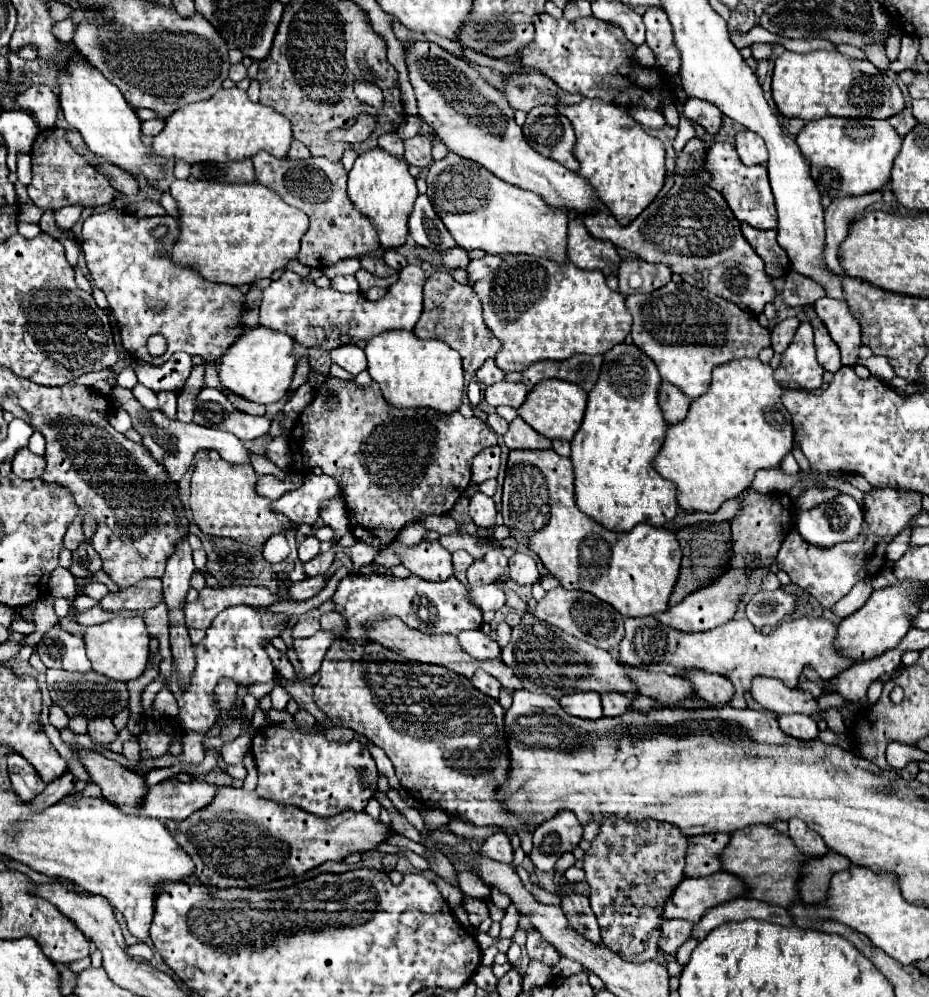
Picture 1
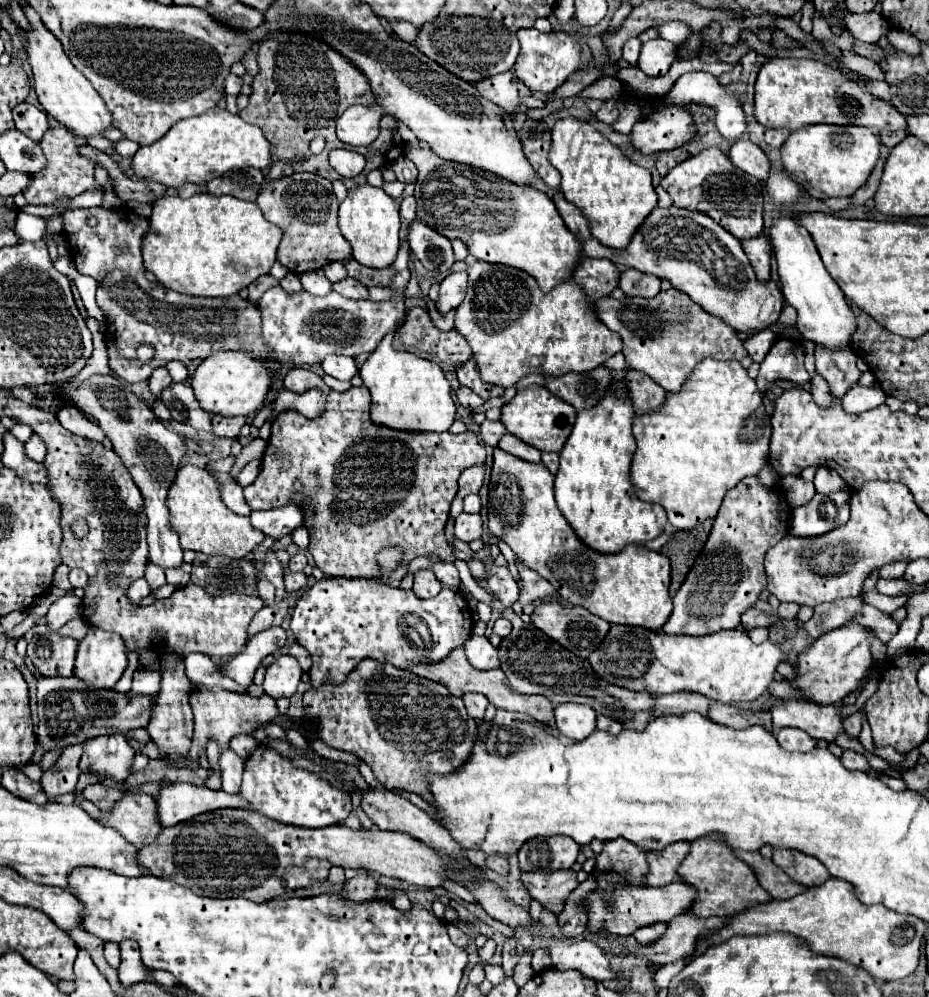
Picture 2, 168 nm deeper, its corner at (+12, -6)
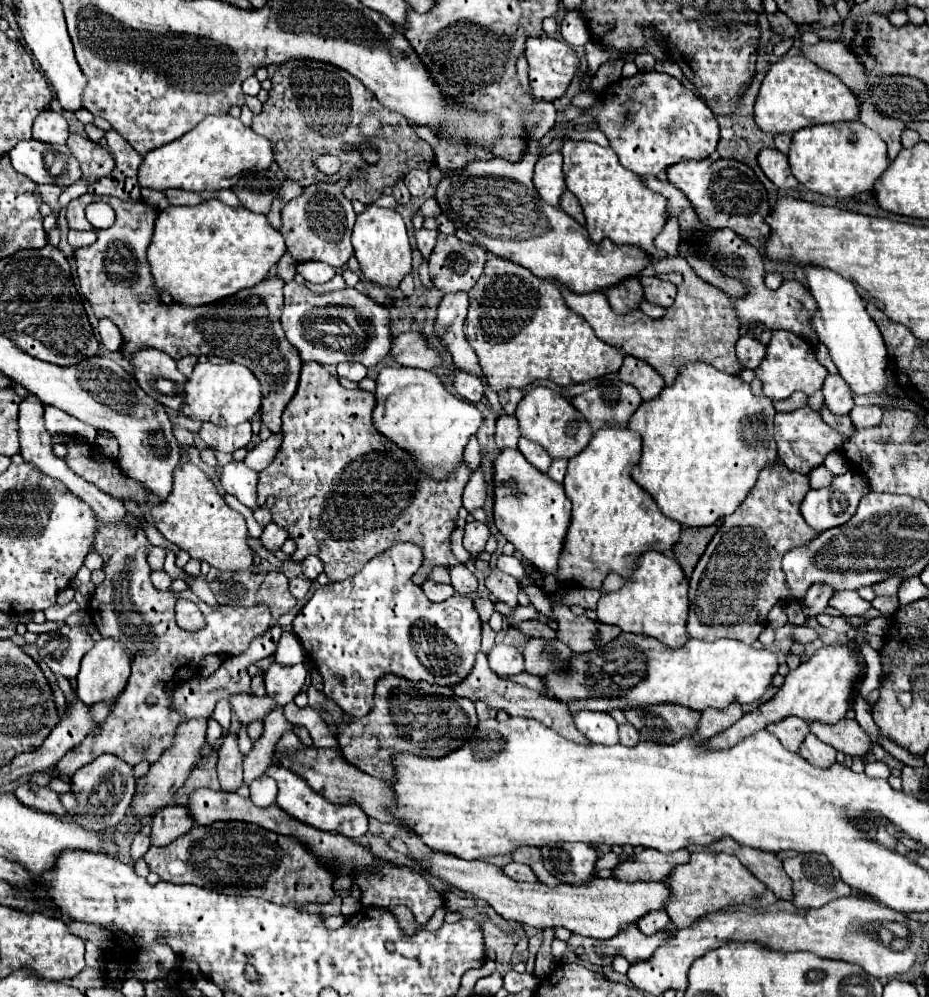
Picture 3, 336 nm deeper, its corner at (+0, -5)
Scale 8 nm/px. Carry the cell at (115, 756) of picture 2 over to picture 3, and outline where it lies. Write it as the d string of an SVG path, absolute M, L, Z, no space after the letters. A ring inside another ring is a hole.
M100 755L96 761L88 763L86 767L78 769L72 775L70 787L72 787L72 793L78 799L78 805L72 811L72 815L76 817L76 823L84 829L102 833L102 831L114 829L126 817L126 811L128 811L128 807L132 803L132 797L136 793L134 791L136 789L136 779L132 777L132 767L124 761L120 761L120 757Z

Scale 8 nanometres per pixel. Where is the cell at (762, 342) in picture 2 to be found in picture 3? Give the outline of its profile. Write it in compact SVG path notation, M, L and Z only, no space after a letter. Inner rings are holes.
M750 335L740 337L736 343L736 355L738 355L742 369L756 369L760 361L764 359L764 353L766 353L766 347Z

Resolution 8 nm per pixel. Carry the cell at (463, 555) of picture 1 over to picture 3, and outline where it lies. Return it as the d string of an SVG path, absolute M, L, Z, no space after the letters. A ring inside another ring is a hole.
M454 565L454 567L450 567L450 577L452 577L452 587L454 587L460 595L474 593L476 587L478 587L476 577L474 577L464 565Z

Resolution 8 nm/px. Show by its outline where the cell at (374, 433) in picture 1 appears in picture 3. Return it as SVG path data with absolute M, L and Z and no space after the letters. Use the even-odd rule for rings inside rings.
M304 363L298 389L282 415L284 441L274 461L258 475L258 505L270 505L272 519L294 539L294 561L306 555L316 555L324 563L330 581L344 581L396 543L414 543L424 553L424 563L412 577L422 585L436 565L458 565L450 551L450 535L456 529L454 517L462 507L462 489L468 483L470 471L466 463L448 481L432 481L416 469L408 453L380 435L372 425L374 393L362 389L344 389L338 377L326 373L320 363Z

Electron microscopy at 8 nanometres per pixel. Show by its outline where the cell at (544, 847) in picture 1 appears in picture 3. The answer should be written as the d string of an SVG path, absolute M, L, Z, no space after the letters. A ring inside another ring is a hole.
M560 843L542 847L544 867L560 883L588 885L594 879L594 867L598 861L596 849L584 843Z

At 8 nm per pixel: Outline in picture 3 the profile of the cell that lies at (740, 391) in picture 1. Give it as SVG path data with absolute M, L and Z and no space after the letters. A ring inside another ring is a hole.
M686 363L680 377L660 391L658 397L644 401L628 421L628 429L642 437L642 457L632 469L632 479L646 489L664 515L688 527L706 527L716 519L736 511L754 487L764 465L778 457L774 433L776 409L768 397L756 397L748 383L738 375L728 375L708 363Z

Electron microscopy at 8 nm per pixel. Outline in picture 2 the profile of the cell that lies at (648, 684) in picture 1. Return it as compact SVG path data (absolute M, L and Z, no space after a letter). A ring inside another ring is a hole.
M674 692L668 696L652 694L654 700L654 714L668 716L668 714L686 714L686 712L700 712L708 714L708 698L696 692Z

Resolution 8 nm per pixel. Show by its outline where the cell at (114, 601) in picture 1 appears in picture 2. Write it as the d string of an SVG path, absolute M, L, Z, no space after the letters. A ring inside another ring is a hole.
M140 578L140 580L132 582L132 584L130 584L130 588L128 588L128 592L126 592L126 596L128 596L128 600L130 600L132 604L140 604L146 596L150 596L148 582L146 582L144 578Z

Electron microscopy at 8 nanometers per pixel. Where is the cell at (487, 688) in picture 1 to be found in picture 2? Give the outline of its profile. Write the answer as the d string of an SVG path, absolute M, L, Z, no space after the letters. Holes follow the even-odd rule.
M468 692L468 694L464 694L462 696L462 700L464 700L464 706L466 706L466 710L468 710L468 714L472 716L472 718L482 718L484 716L484 710L486 710L486 706L488 706L488 698L484 696L484 694L474 694L474 692Z

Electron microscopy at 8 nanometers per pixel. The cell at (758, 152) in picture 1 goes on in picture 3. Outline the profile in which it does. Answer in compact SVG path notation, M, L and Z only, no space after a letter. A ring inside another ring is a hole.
M764 149L758 155L758 163L764 171L764 175L782 189L794 189L798 187L796 177L790 173L790 165L788 165L788 157L776 149Z

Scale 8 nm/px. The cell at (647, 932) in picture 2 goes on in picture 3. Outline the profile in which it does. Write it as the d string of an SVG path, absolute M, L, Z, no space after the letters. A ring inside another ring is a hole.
M662 909L662 911L652 911L652 913L646 913L644 917L640 917L640 921L636 923L638 929L644 933L644 935L654 935L658 931L664 931L670 923L670 917L668 913Z

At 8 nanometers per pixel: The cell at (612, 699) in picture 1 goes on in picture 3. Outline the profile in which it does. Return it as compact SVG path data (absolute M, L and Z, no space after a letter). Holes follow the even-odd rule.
M630 723L620 725L620 743L622 743L622 745L632 747L632 745L636 745L638 741L640 741L640 735L638 735L638 731L636 731Z

